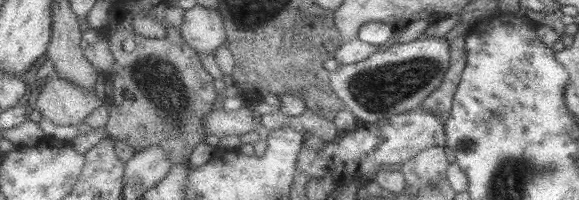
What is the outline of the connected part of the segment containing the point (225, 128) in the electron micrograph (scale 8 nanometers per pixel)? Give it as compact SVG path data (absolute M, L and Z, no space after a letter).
M245 105L238 111L219 109L212 111L207 118L207 132L217 137L239 136L258 131L258 121L252 115L252 108Z

